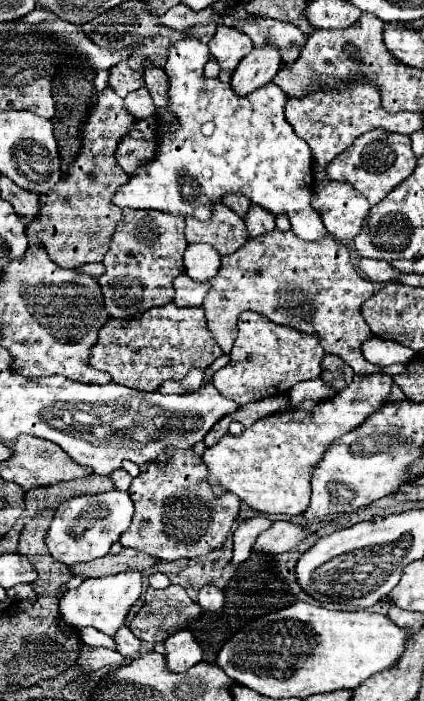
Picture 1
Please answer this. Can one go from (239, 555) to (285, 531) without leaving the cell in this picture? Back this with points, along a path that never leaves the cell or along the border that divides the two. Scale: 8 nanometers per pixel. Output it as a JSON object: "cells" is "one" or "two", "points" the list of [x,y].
{"cells":"two","points":[[252,551],[255,542],[259,537],[259,534],[262,534],[265,530],[268,530],[271,527],[272,522]]}

